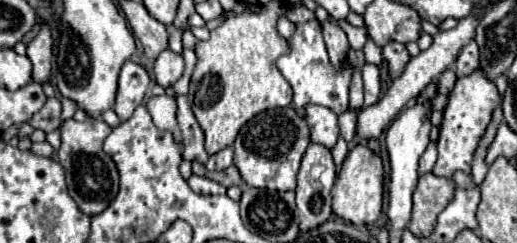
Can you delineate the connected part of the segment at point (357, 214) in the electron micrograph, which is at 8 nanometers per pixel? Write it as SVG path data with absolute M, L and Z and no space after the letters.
M355 146L343 166L341 172L337 176L335 188L331 190L333 196L333 212L355 224L355 226L363 226L363 224L373 224L379 216L381 216L381 206L383 206L383 162L377 154L373 154L367 146Z

